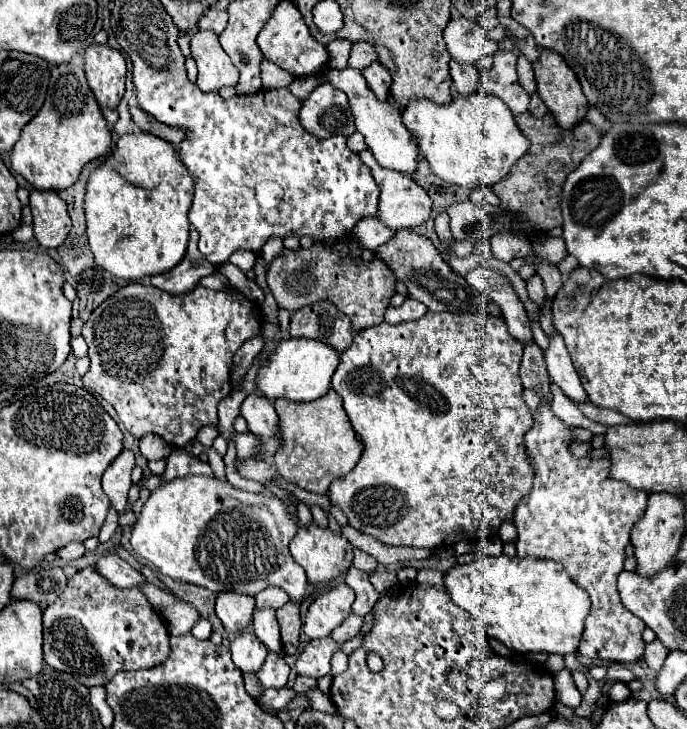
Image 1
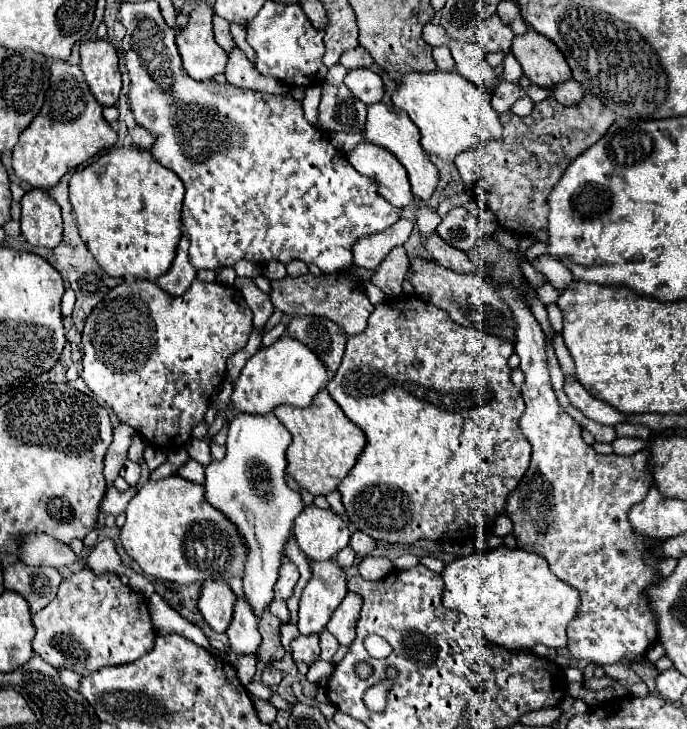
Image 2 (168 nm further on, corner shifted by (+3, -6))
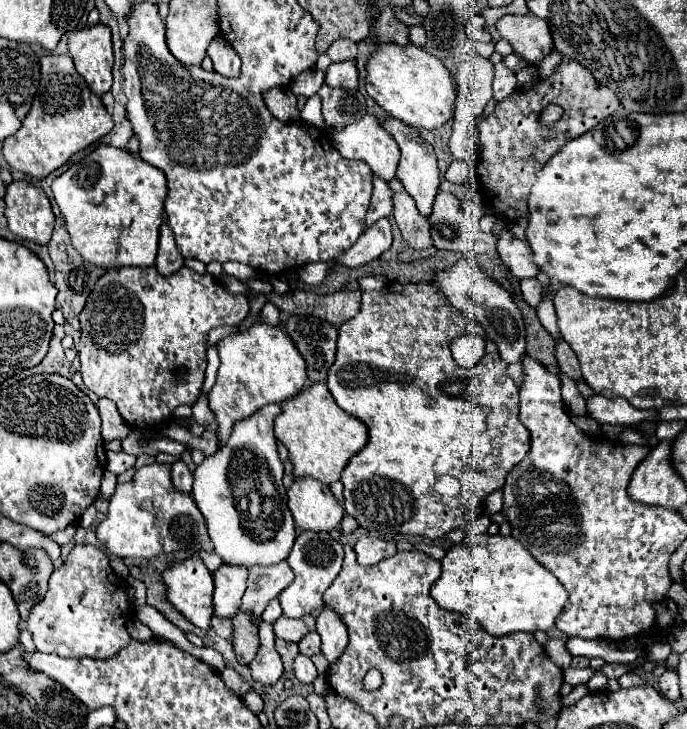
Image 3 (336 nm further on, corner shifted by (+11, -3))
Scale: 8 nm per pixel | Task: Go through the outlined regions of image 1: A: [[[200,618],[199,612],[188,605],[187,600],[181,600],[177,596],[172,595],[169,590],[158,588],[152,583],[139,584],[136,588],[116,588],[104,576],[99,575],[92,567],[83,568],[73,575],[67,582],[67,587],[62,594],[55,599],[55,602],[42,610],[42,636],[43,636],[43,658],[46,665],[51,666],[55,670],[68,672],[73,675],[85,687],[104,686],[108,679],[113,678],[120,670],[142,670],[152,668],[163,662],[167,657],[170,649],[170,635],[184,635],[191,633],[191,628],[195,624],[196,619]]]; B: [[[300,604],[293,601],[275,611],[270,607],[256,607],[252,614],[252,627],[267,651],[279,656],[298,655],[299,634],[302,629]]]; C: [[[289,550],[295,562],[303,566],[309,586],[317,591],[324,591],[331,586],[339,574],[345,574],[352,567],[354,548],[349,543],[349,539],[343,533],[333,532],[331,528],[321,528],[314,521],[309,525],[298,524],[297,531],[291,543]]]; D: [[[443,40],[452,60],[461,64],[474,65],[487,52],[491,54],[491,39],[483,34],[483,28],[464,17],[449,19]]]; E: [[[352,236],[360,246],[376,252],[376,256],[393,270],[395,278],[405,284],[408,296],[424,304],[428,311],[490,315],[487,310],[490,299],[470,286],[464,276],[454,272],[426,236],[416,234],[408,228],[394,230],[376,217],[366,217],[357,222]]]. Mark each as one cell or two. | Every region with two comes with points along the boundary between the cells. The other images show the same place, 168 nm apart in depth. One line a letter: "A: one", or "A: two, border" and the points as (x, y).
A: two, border (138, 587), (159, 614), (170, 634)
B: two, border (276, 611), (275, 618), (279, 628), (279, 641), (284, 654)
C: one
D: one
E: two, border (398, 231), (386, 241), (376, 251)

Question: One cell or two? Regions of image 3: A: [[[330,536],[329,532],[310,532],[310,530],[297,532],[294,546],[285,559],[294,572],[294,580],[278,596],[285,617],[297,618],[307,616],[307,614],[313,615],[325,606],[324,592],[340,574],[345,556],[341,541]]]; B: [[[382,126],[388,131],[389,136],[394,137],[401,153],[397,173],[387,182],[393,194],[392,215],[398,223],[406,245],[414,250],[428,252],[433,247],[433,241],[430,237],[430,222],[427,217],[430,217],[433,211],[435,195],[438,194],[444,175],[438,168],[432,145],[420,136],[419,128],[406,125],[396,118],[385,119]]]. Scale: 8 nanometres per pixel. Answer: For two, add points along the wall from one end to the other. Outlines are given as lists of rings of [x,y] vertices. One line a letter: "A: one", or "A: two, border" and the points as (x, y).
A: one
B: two, border (394, 176), (400, 181), (404, 190), (414, 202), (415, 208), (426, 218)

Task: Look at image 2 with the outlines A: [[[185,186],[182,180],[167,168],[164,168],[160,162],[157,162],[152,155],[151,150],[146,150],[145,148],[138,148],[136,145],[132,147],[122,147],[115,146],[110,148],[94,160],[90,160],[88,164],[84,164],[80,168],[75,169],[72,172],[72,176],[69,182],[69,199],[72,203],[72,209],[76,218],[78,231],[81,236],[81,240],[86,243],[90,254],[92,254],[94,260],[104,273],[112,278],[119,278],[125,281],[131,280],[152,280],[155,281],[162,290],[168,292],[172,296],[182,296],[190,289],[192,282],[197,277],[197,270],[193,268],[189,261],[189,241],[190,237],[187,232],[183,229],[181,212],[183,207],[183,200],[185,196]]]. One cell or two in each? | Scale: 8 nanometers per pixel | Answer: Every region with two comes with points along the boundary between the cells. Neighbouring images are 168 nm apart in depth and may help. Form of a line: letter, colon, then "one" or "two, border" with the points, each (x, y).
A: two, border (183, 229), (176, 244), (171, 265), (155, 281)

